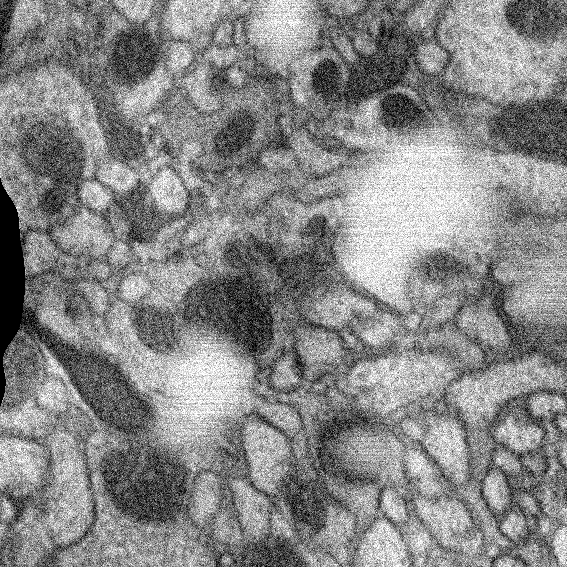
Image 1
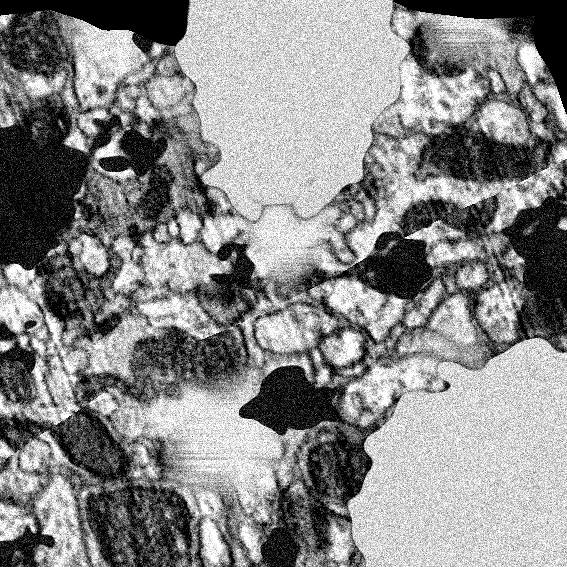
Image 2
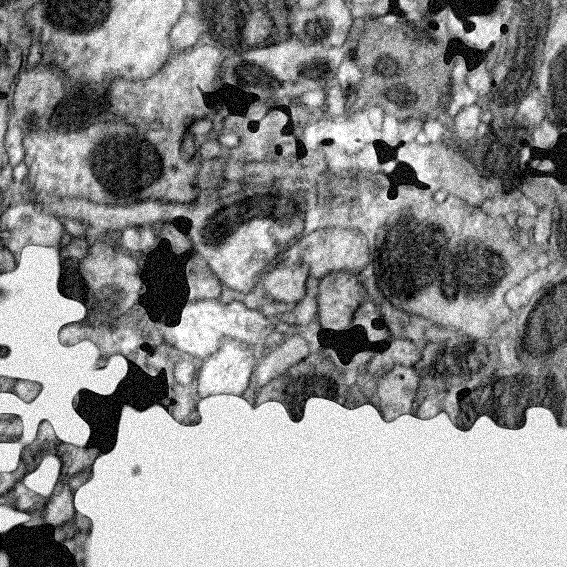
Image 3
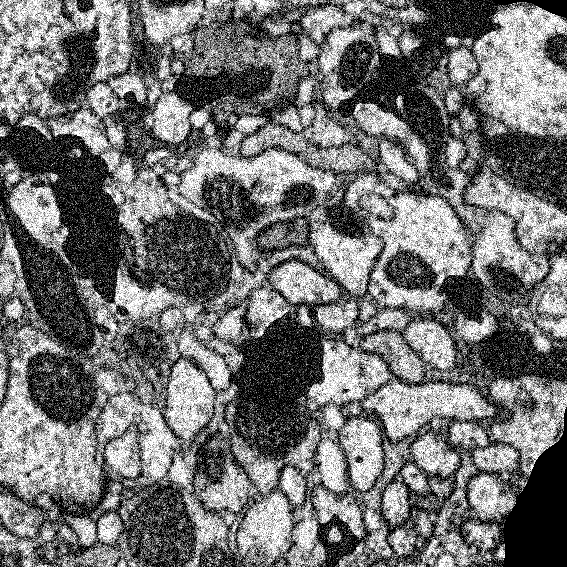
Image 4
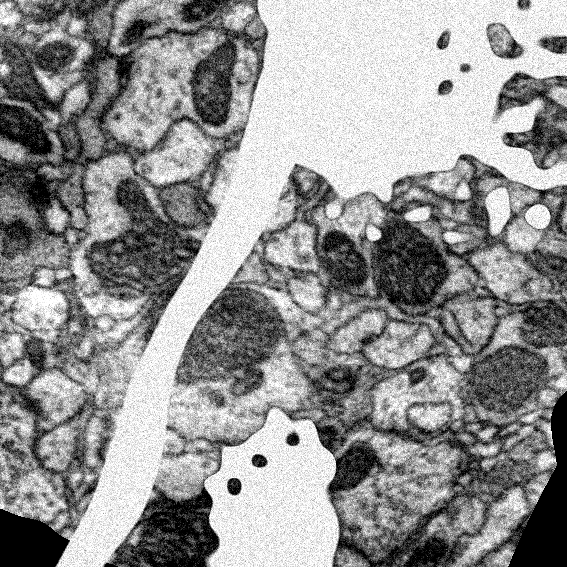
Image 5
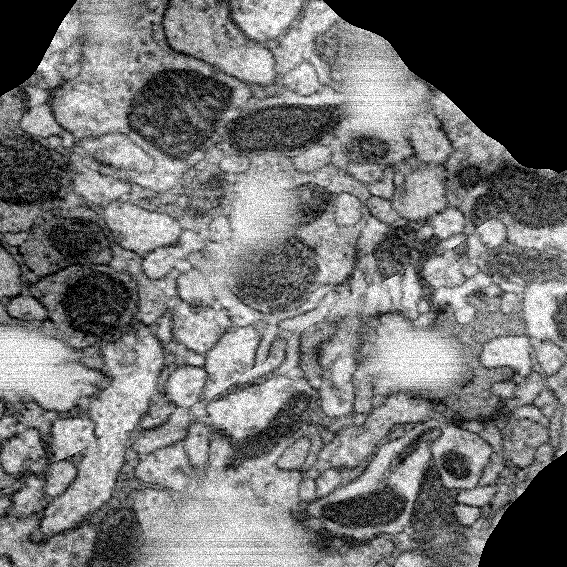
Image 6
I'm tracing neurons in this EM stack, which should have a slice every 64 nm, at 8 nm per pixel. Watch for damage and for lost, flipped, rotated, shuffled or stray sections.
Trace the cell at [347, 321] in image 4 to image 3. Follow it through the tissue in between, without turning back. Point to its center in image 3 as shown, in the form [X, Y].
[287, 284]

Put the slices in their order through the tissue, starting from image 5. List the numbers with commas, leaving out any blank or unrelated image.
5, 4, 1, 6, 2, 3

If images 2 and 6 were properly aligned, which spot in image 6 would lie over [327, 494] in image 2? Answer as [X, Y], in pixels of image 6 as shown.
[90, 276]

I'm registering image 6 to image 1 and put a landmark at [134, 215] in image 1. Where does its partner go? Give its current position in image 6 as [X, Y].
[407, 245]

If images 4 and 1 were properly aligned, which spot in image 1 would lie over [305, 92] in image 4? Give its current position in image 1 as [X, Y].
[288, 129]

